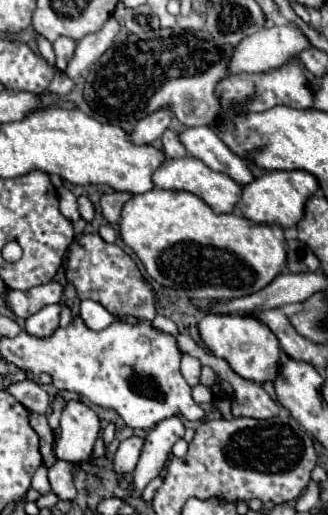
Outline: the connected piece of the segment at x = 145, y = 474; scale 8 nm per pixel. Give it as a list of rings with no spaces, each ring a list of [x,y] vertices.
[[[178,416],[174,418],[166,418],[160,424],[156,424],[148,436],[146,436],[146,444],[140,456],[140,462],[132,474],[132,482],[134,488],[128,496],[132,498],[140,498],[142,490],[146,488],[146,484],[156,478],[160,474],[160,470],[164,468],[172,446],[184,436],[184,424]]]

